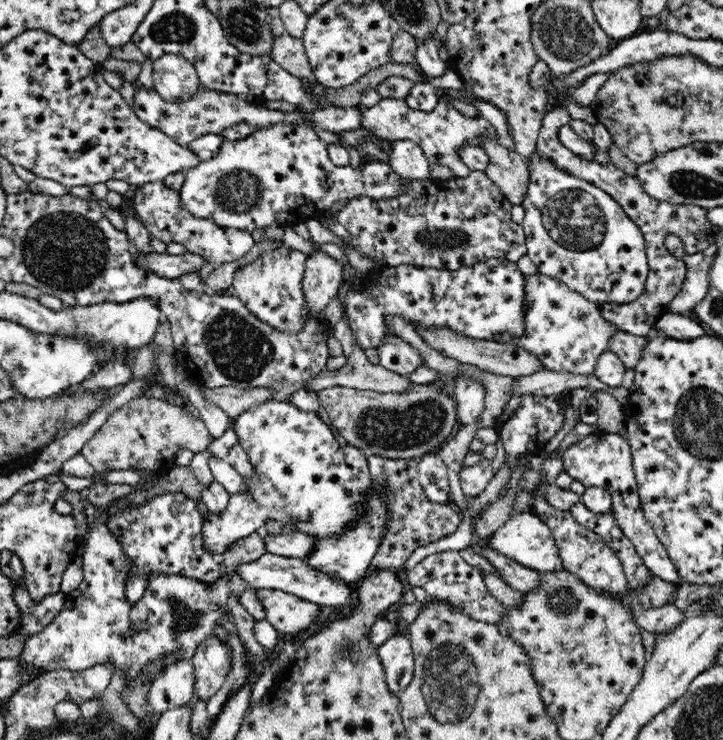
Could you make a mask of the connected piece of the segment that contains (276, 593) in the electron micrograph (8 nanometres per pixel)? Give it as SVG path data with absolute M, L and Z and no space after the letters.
M257 588L255 595L263 606L265 619L288 638L297 638L320 616L321 605L296 594L272 588Z

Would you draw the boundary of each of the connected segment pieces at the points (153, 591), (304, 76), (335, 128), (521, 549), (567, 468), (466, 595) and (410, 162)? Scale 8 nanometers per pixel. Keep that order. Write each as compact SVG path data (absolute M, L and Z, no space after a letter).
M96 521L87 532L86 548L82 558L84 574L80 586L65 593L64 608L42 632L25 640L17 658L21 666L19 678L26 672L40 675L54 670L80 672L92 666L109 664L114 671L119 670L125 676L120 701L126 705L136 721L140 724L146 723L146 720L150 720L148 694L153 681L146 668L150 664L162 664L166 654L179 654L181 658L191 659L196 648L213 635L217 625L224 624L230 627L233 619L228 600L234 596L240 601L242 594L251 589L251 586L236 569L220 575L211 583L182 574L156 572L147 576L143 598L136 604L128 604L125 599L126 582L130 580L130 576L134 576L133 561L124 549L122 541L118 541L118 537L110 532L108 526L99 521Z
M289 34L274 37L271 56L286 72L304 81L318 83L302 39L292 38Z
M328 105L314 114L301 112L308 118L311 118L315 124L329 130L330 132L338 132L341 130L350 130L362 127L364 113L360 109L360 105L335 107Z
M516 512L510 520L506 521L506 524L502 525L502 528L498 528L491 535L491 543L488 546L492 547L495 552L502 552L502 555L538 572L556 572L563 568L559 548L554 535L550 532L550 527L532 512Z
M596 429L594 433L580 437L578 442L570 444L561 458L563 459L564 472L570 478L580 482L585 489L597 487L606 490L610 494L610 497L612 497L610 513L622 534L626 535L626 538L634 546L635 551L642 558L646 569L654 576L677 584L679 576L676 573L676 568L673 562L670 561L665 546L656 536L652 523L644 516L628 440L620 435Z
M442 551L430 554L407 573L407 578L410 586L424 588L432 600L438 599L449 602L449 604L457 604L474 620L483 620L498 625L499 620L503 617L502 602L488 592L481 570L477 566L465 562L458 551Z
M399 140L393 144L390 167L402 177L411 181L432 179L430 166L424 149L412 140Z

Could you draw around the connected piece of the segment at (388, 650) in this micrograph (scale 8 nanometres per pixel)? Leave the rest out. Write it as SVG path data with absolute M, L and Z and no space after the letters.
M401 631L378 646L378 655L384 665L388 687L392 692L399 694L413 677L415 658L411 642Z

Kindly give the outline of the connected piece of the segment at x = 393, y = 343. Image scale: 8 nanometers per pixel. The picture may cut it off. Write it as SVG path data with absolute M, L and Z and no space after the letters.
M396 332L386 333L377 346L379 364L402 376L412 376L418 368L426 367L424 355Z

